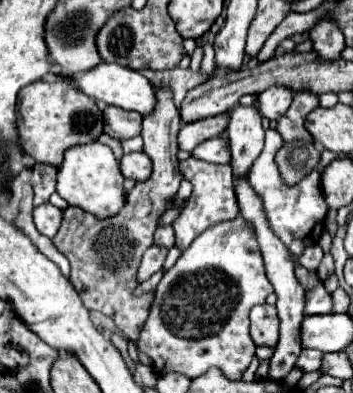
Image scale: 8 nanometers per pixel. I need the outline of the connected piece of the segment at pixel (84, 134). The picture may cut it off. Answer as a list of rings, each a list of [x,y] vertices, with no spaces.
[[[38,80],[24,86],[18,94],[18,118],[18,136],[22,150],[36,162],[54,166],[62,164],[66,148],[90,144],[104,130],[104,118],[96,106],[96,100],[80,92],[70,80]]]

